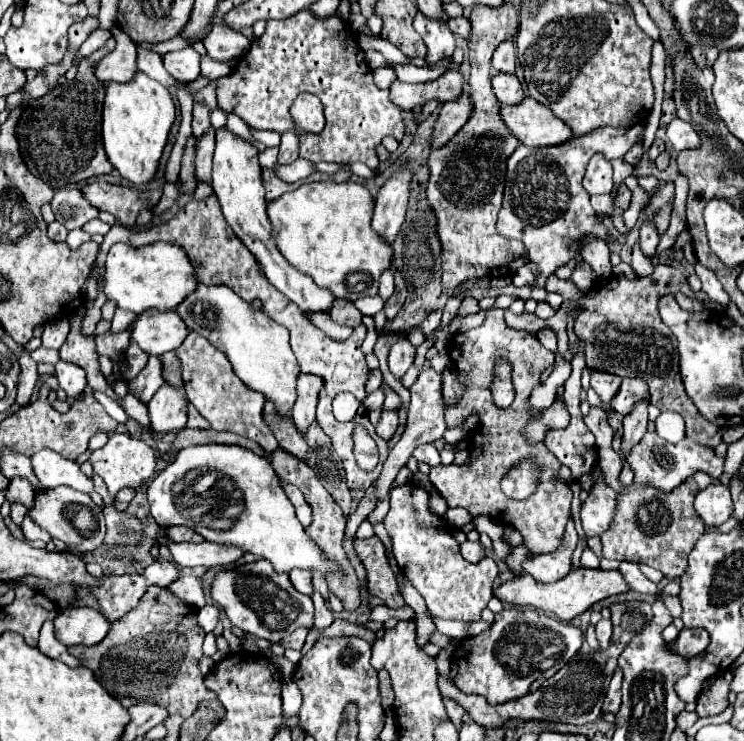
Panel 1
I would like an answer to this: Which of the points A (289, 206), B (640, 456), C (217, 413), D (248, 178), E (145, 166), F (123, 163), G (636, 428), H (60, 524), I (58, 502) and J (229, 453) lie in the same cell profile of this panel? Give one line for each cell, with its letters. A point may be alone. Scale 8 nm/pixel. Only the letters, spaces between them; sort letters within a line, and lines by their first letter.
A
B
C
D
E F
G
H I
J

